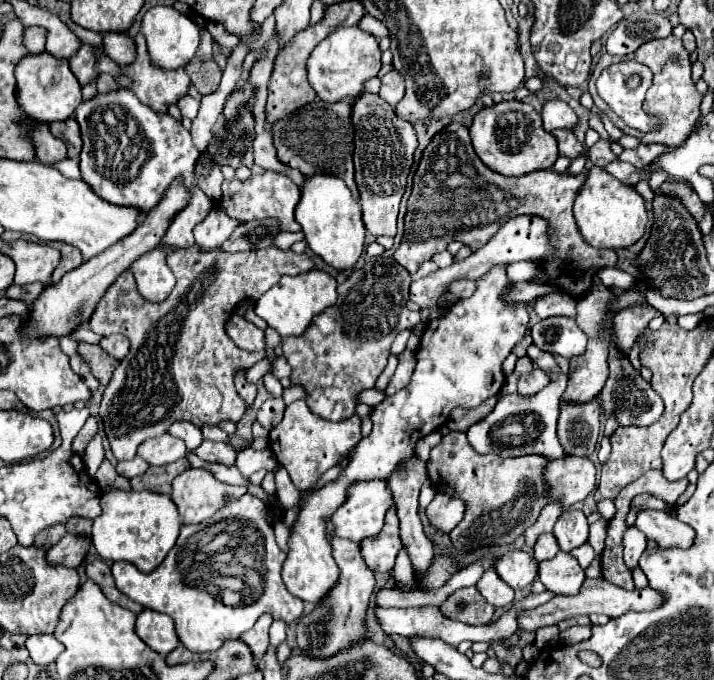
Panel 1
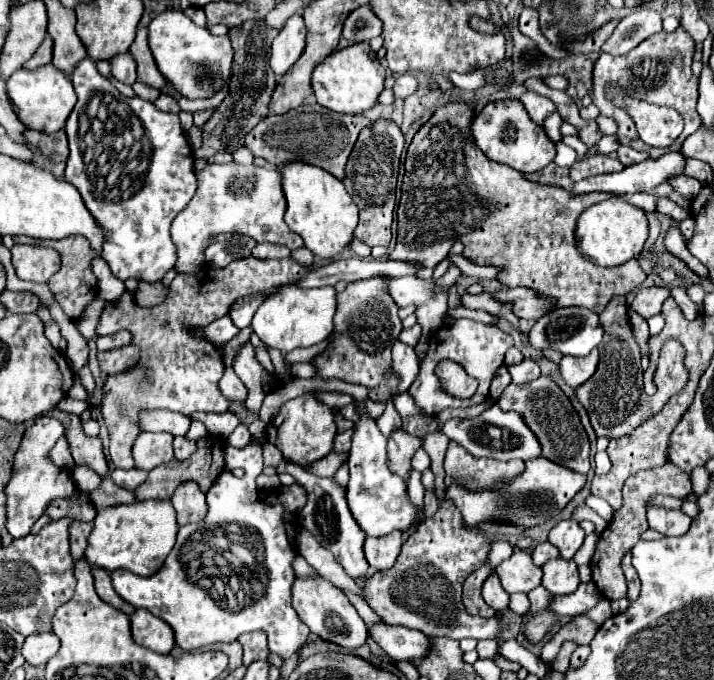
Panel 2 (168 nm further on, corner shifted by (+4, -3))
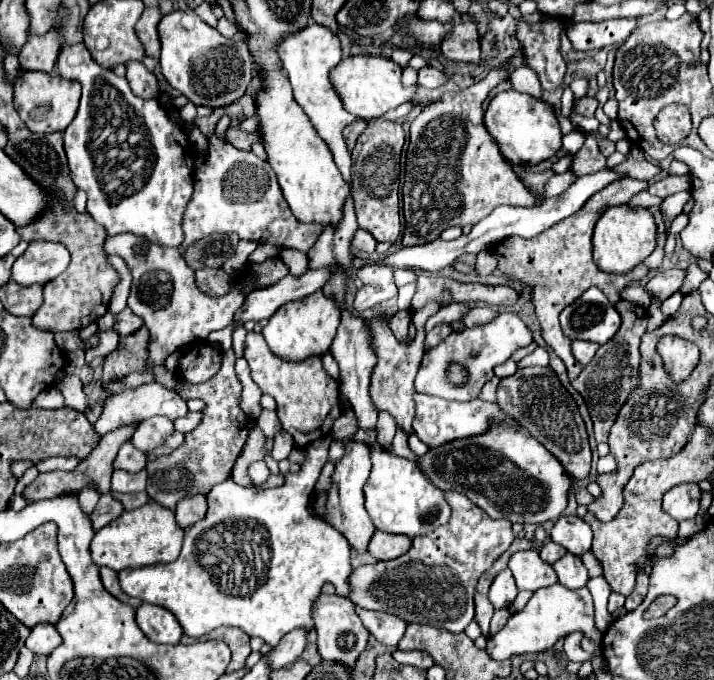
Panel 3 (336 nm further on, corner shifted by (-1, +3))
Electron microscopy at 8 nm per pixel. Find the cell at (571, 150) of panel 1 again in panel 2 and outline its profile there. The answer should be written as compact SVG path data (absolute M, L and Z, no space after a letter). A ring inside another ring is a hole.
M555 112L555 114L549 114L547 118L545 118L545 122L543 122L543 126L545 126L545 132L547 132L547 136L553 140L553 142L559 142L563 136L561 136L561 132L559 132L559 126L561 126L561 116L559 116L559 112Z

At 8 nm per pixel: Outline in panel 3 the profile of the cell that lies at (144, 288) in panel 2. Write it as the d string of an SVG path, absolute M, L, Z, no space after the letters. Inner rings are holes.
M124 234L106 238L104 250L118 254L126 260L132 272L132 290L128 308L138 314L150 330L150 362L162 364L174 350L188 346L190 342L208 338L210 332L222 330L234 322L236 310L244 304L244 292L230 290L224 296L204 294L194 280L194 270L180 256L178 248L160 248L140 240L140 236Z

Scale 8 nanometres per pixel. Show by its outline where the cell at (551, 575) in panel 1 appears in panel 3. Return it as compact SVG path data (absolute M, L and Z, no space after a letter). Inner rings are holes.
M566 554L552 564L554 572L558 574L558 582L566 588L582 588L588 582L588 572L582 560L574 554Z

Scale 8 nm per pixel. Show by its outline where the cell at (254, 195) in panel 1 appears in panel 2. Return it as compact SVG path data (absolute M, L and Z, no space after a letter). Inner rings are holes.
M207 162L205 170L197 174L195 196L171 224L171 238L177 246L177 274L199 270L203 266L203 250L219 234L239 232L253 238L257 244L281 244L291 252L303 248L303 238L291 232L283 220L285 206L287 204L281 188L281 176L275 166L257 168L253 164L243 166L239 162Z

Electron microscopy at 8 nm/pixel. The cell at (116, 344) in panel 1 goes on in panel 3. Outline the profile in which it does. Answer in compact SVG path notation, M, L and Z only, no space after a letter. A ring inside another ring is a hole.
M124 308L114 322L114 330L118 332L118 336L128 336L132 332L136 332L140 326L144 324L144 320L140 320L140 316L136 316L132 310Z

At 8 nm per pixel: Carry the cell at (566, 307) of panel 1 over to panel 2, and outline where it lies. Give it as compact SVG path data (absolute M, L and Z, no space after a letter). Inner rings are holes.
M503 288L503 290L495 292L493 298L501 304L511 304L513 314L517 318L531 320L531 322L545 316L551 310L551 306L555 304L551 298L547 298L547 296L541 298L537 292L527 290L527 288Z

